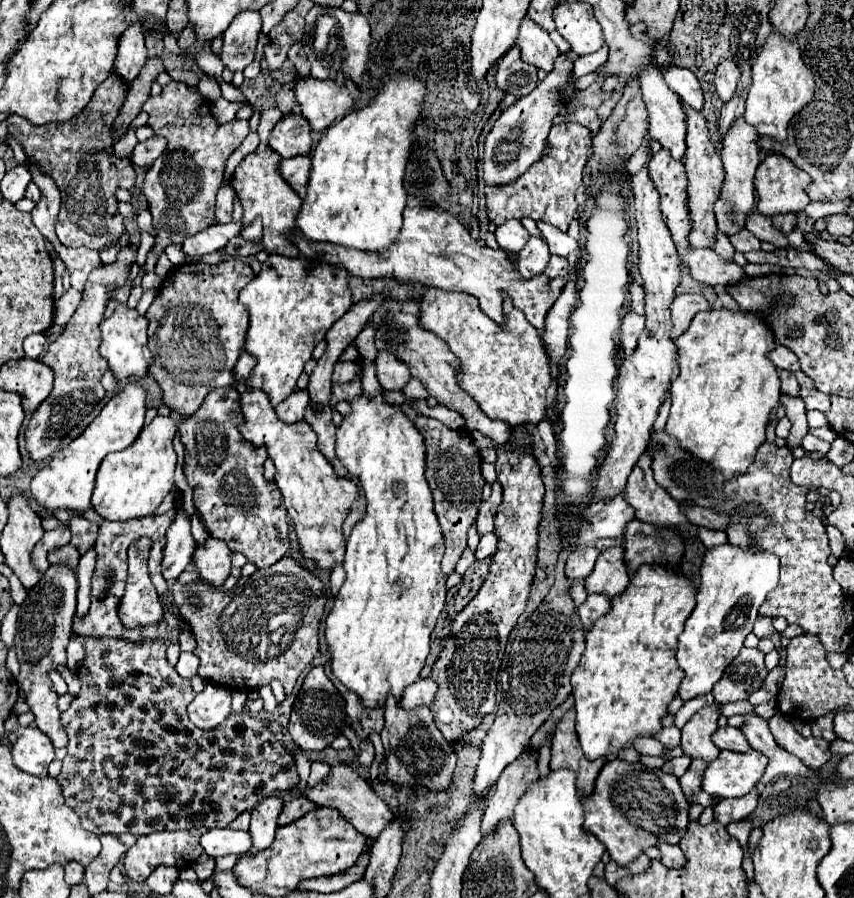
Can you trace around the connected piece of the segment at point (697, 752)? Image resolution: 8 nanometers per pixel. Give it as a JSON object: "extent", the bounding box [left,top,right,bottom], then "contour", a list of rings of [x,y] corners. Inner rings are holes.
{"extent":[681,703,721,761],"contour":[[[713,703],[709,707],[699,709],[689,723],[681,729],[681,749],[687,757],[703,759],[703,761],[713,761],[719,755],[719,749],[711,741],[711,735],[717,729],[717,719],[721,717],[719,705]]]}

